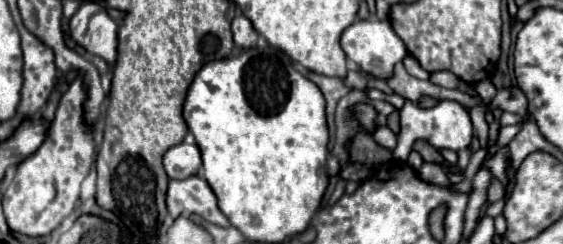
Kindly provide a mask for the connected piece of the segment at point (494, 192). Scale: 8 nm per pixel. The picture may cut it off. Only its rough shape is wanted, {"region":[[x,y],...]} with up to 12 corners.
{"region":[[492,179],[488,187],[488,203],[504,197],[504,185]]}

